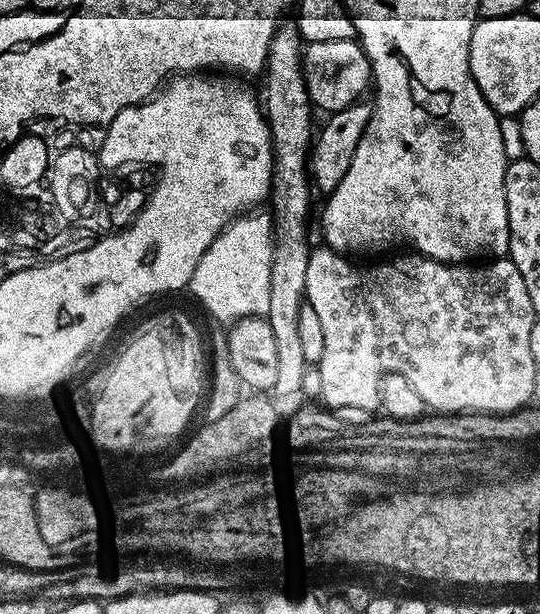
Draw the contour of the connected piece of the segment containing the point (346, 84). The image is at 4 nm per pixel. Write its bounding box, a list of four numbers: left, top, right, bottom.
[302,39,372,115]

